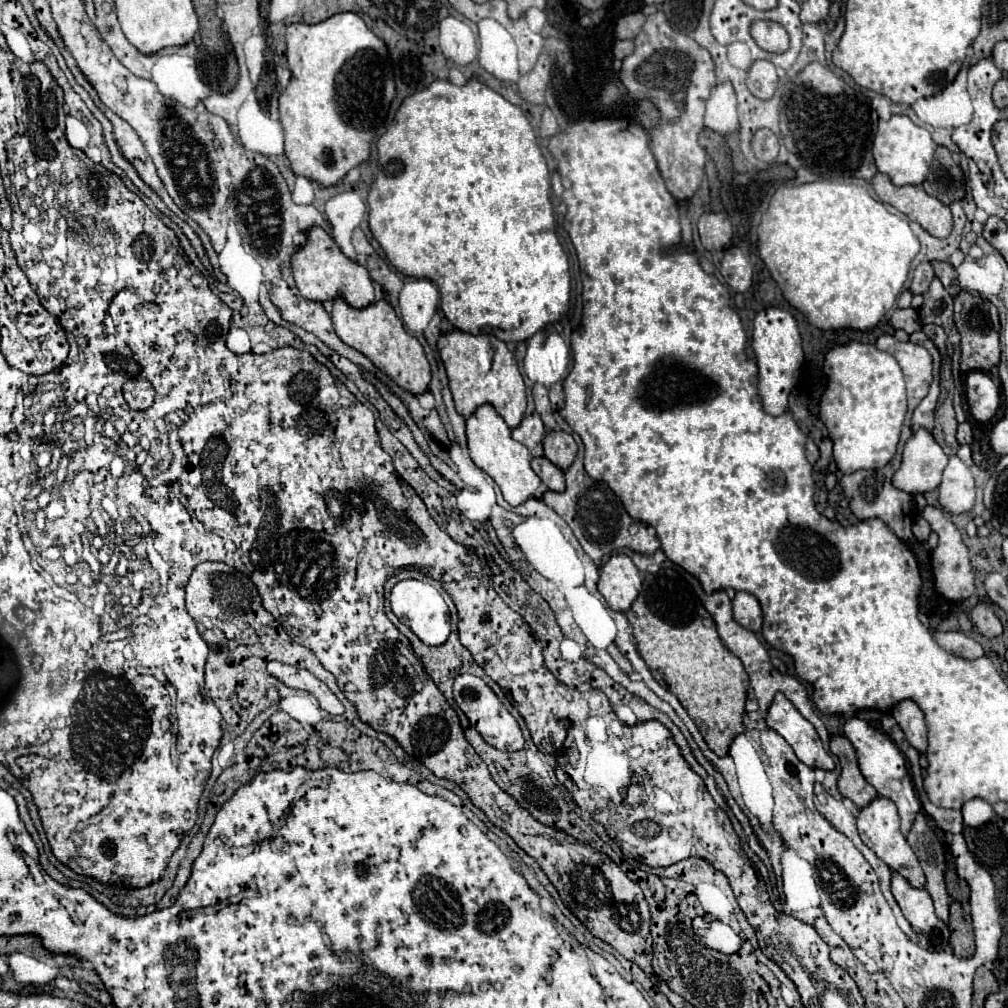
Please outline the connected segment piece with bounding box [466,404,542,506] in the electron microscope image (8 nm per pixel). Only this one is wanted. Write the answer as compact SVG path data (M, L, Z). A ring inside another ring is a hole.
M490 404L480 406L468 420L466 420L466 436L468 436L468 450L470 456L474 460L474 464L484 470L488 476L492 476L492 480L498 484L498 488L502 490L504 500L510 506L520 506L526 500L536 496L536 490L540 488L540 478L534 474L534 470L530 468L530 452L526 446L518 444L512 436L510 436L510 428L506 426L506 422L494 412L494 408Z

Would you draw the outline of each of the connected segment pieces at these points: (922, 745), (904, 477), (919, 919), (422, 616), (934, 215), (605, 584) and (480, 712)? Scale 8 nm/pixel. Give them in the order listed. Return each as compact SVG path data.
M904 700L904 702L900 702L900 704L894 706L892 716L894 716L896 722L900 724L900 728L904 730L908 742L910 742L920 754L926 754L928 740L926 740L926 724L924 724L924 714L922 714L922 710L920 710L914 702Z
M918 430L904 446L902 466L894 474L894 486L910 494L924 494L938 488L948 456L934 442L932 434Z
M892 874L892 894L910 922L914 932L920 938L920 946L930 952L940 952L948 946L950 930L944 922L940 922L934 914L932 898L926 890L916 890L908 884L908 880L900 874Z
M402 580L392 588L390 604L392 604L392 612L398 616L398 620L402 624L406 624L424 644L440 646L446 642L446 638L450 634L450 624L448 624L450 614L448 614L448 606L446 606L444 598L440 596L440 592L434 586L430 586L428 582L422 582L422 580Z
M876 174L872 186L880 202L894 206L910 220L918 222L930 236L946 238L952 232L952 212L934 196L928 196L922 186L894 186L886 174Z
M626 554L612 556L600 568L598 592L606 598L614 612L626 612L640 592L642 580L638 568Z
M460 674L454 680L454 700L460 706L460 710L468 716L470 724L478 730L478 734L484 738L486 744L504 750L504 752L516 752L524 748L524 738L522 732L518 728L518 722L514 720L514 716L500 704L500 700L496 698L496 694L490 690L490 686L472 674Z

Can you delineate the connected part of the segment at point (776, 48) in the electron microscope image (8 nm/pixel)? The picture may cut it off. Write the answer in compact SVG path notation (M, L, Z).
M770 20L752 22L750 36L766 52L786 52L788 48L788 32L780 24Z

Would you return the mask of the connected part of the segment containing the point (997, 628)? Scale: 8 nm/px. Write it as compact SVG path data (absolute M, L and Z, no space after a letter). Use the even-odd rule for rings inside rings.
M978 602L974 606L974 610L972 610L972 624L986 638L996 638L996 636L1002 634L1002 622L1000 622L996 612L986 602Z

